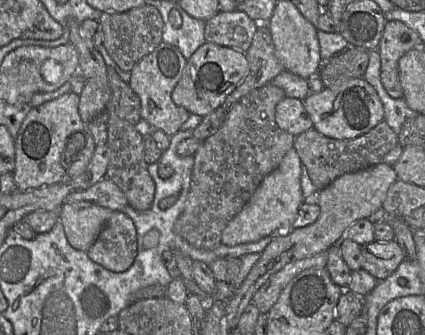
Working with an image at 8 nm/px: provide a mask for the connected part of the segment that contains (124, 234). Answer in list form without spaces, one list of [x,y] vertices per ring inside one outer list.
[[[113,211],[87,255],[112,272],[128,270],[137,255],[137,232],[132,219],[122,211]]]

